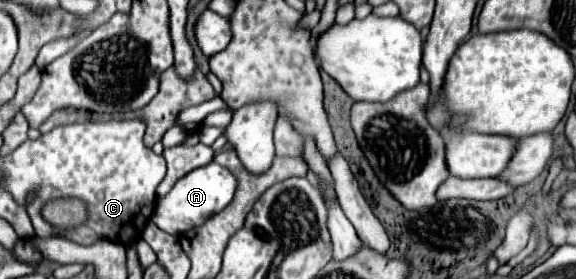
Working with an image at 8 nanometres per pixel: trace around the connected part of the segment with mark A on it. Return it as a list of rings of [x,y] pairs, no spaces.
[[[211,161],[209,165],[203,165],[185,175],[183,179],[179,179],[175,187],[163,199],[159,199],[159,205],[151,219],[153,223],[157,223],[161,231],[179,235],[189,231],[189,227],[201,225],[205,219],[209,219],[209,215],[223,211],[233,201],[235,191],[237,191],[237,177],[227,167]]]

